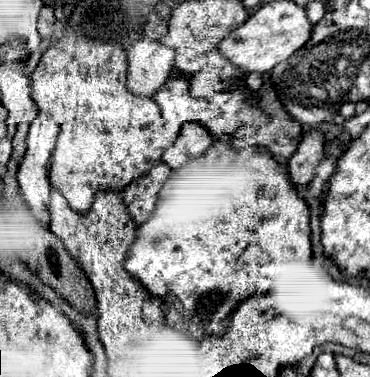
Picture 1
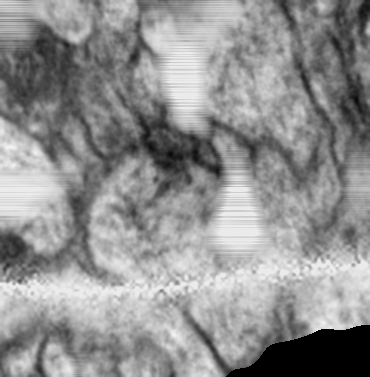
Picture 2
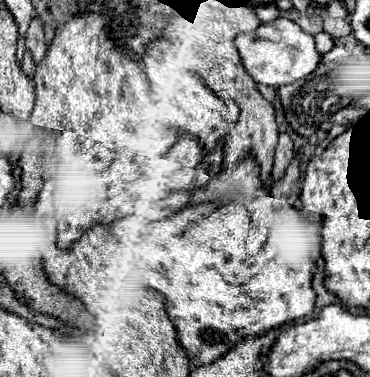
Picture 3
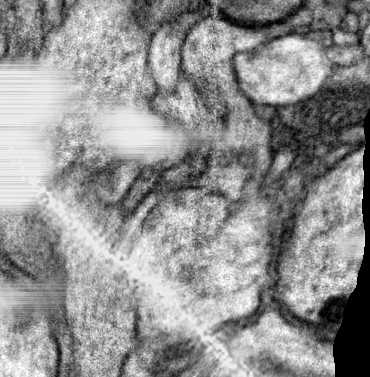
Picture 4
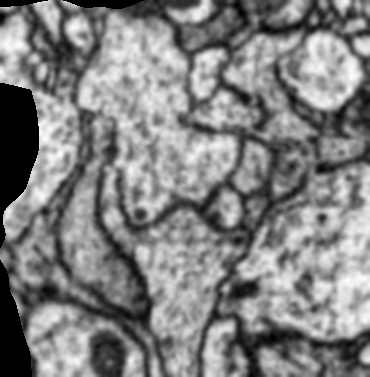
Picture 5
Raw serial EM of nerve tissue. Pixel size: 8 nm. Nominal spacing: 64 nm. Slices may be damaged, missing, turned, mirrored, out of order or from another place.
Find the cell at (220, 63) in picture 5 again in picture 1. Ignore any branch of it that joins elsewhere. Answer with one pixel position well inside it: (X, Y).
(149, 61)

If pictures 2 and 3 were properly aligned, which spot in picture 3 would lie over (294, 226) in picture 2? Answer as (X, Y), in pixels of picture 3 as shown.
(87, 295)

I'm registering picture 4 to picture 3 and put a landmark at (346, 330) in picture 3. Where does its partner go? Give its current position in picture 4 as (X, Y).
(279, 336)

